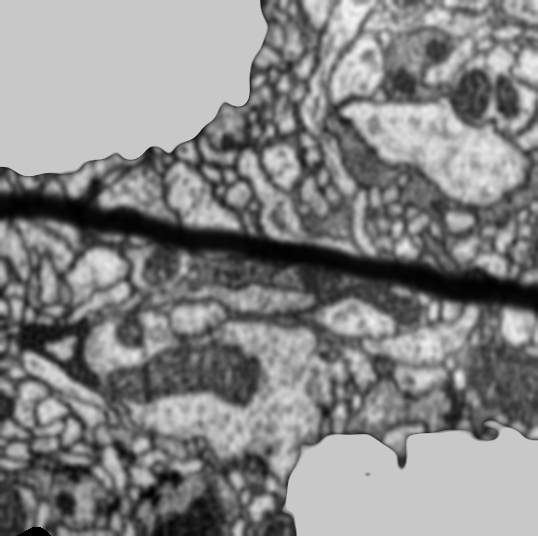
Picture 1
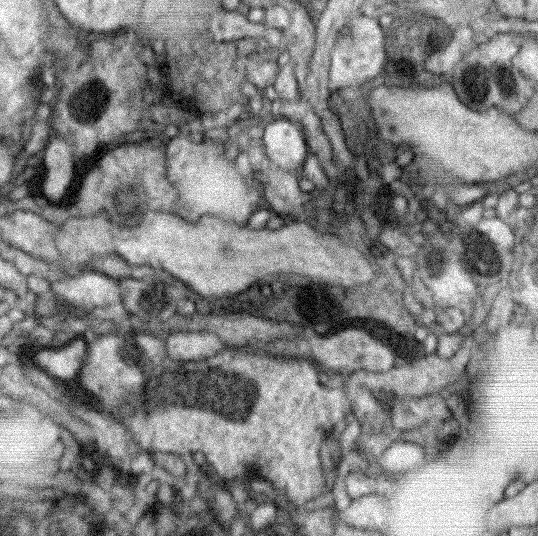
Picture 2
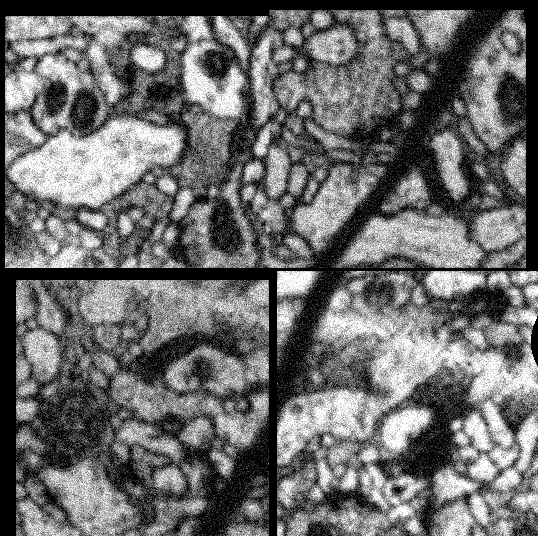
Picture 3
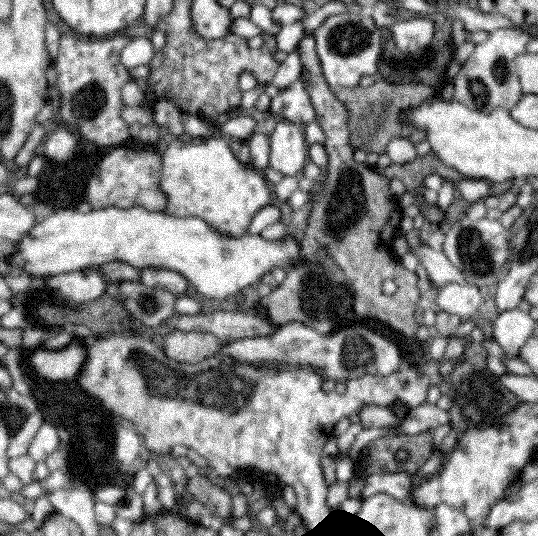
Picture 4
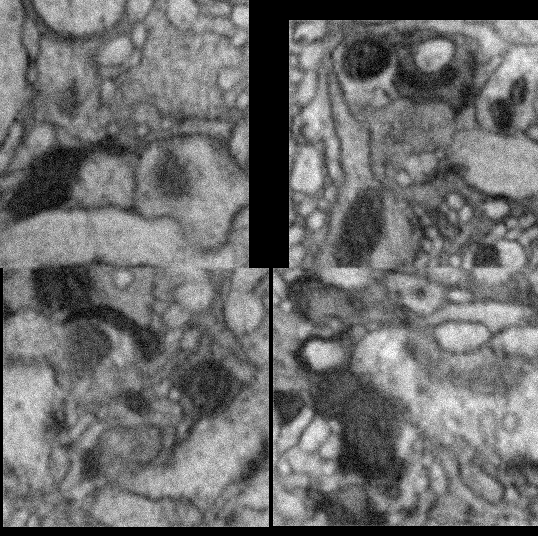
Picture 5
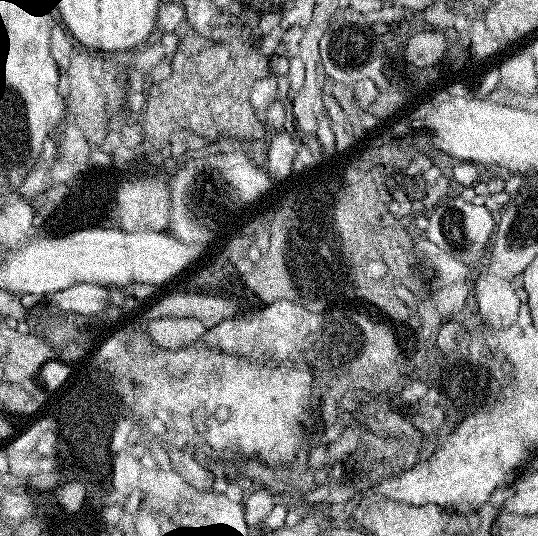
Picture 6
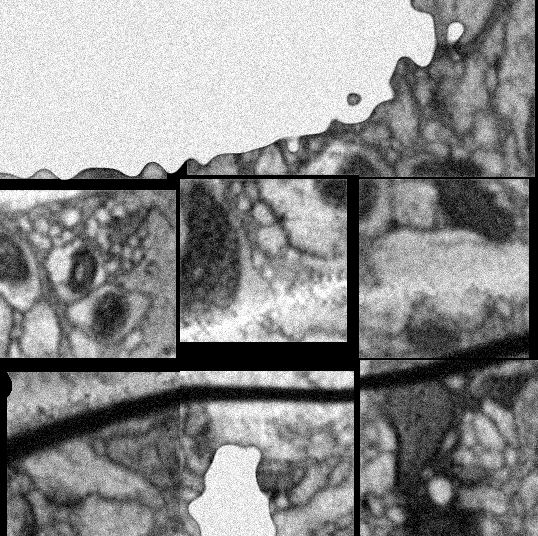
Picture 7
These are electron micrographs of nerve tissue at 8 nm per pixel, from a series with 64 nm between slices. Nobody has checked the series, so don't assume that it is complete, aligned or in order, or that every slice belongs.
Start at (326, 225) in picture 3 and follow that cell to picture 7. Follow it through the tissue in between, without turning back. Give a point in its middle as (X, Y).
(329, 184)

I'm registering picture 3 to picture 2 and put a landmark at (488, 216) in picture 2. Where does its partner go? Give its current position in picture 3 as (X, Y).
(74, 243)

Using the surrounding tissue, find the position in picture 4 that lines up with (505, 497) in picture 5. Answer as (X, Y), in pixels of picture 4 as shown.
(232, 507)

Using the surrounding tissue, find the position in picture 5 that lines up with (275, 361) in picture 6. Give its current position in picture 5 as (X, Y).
(20, 366)

